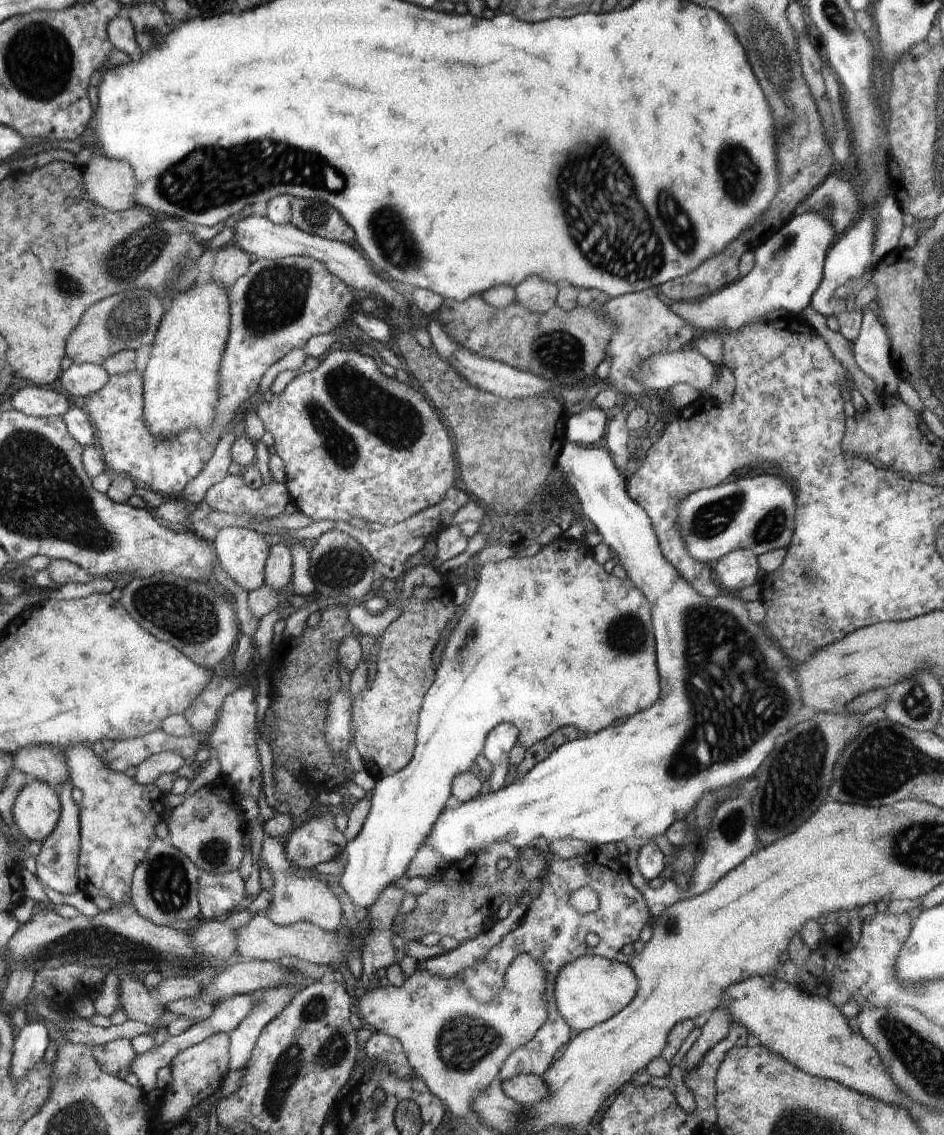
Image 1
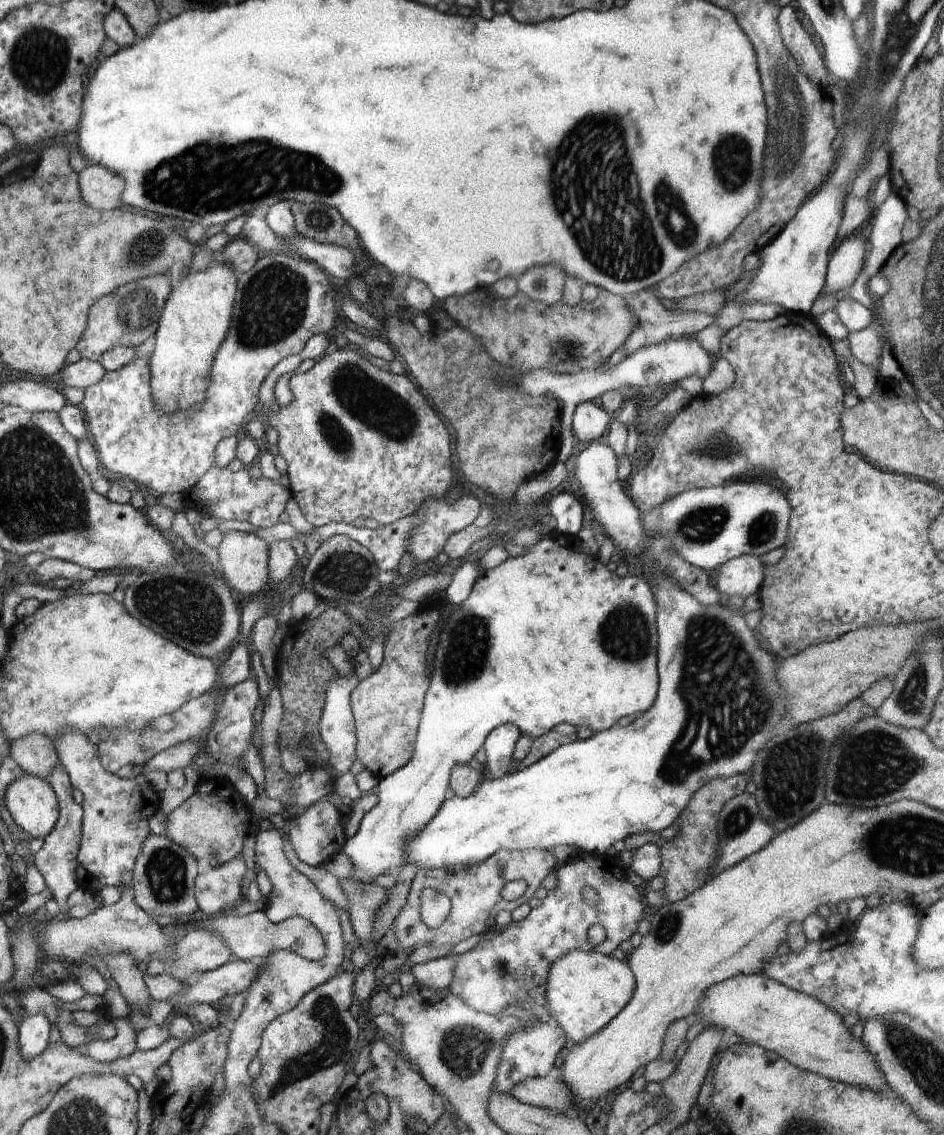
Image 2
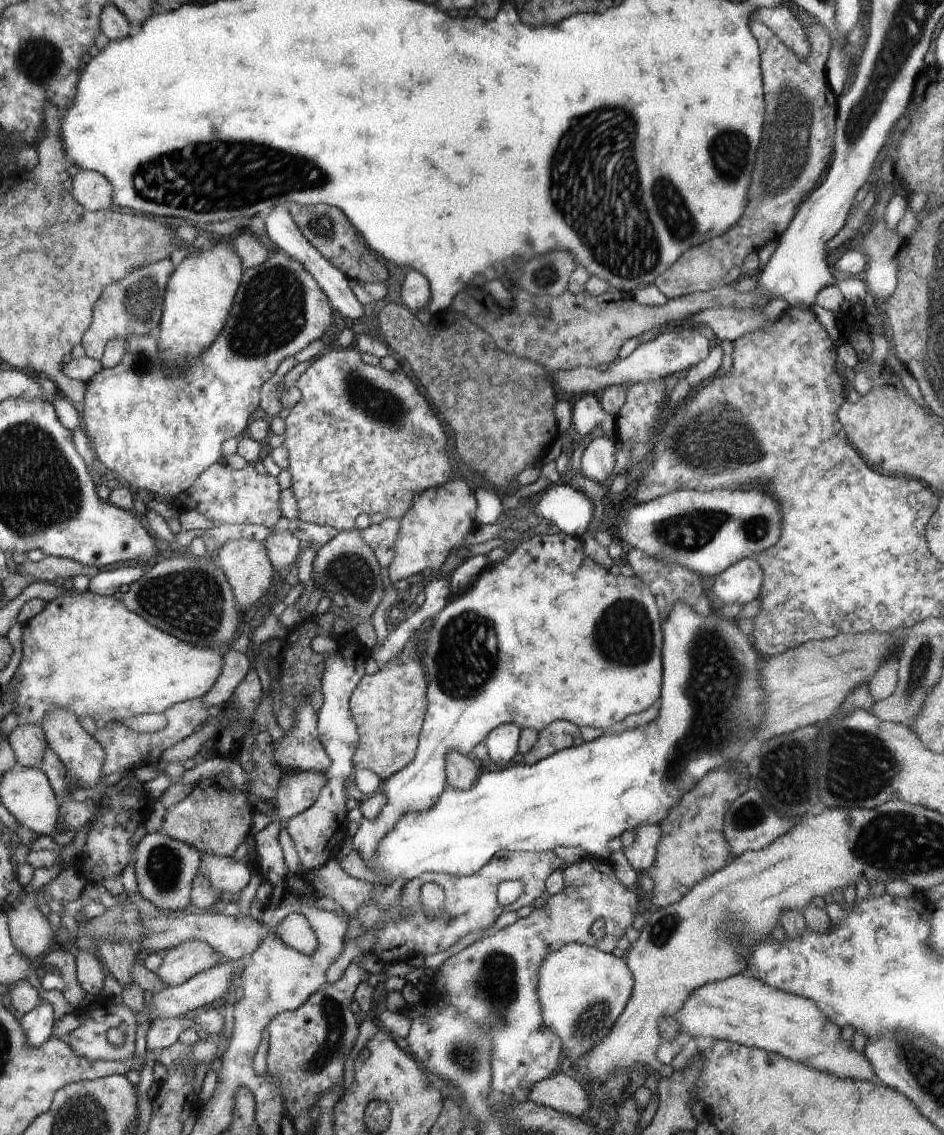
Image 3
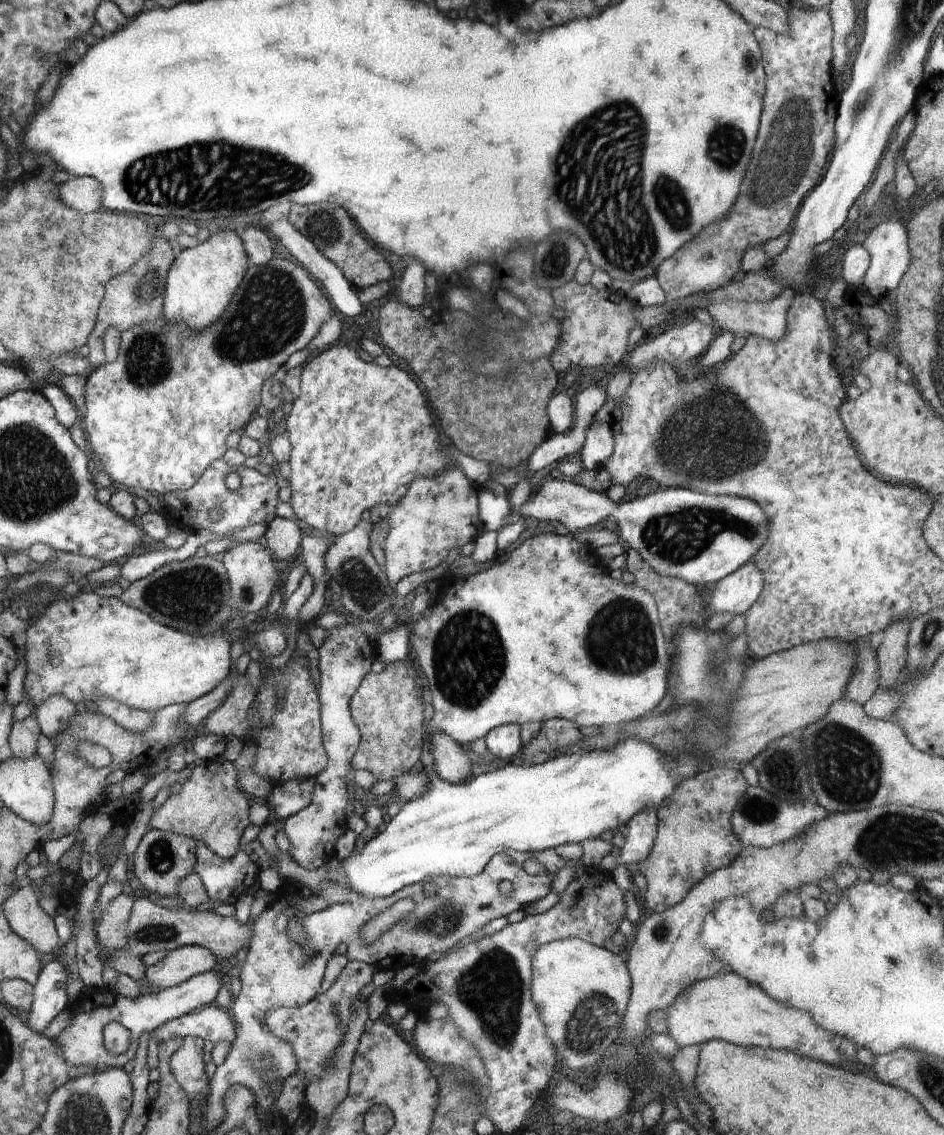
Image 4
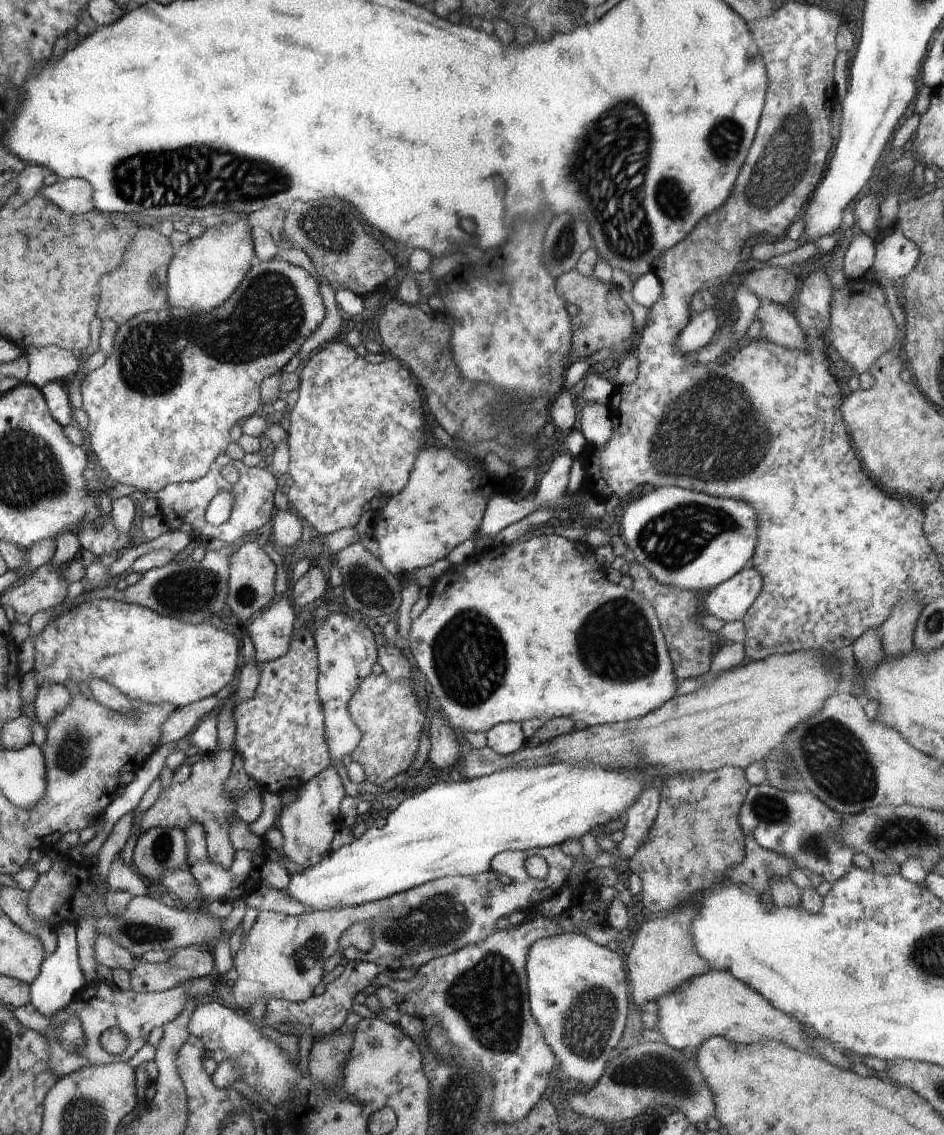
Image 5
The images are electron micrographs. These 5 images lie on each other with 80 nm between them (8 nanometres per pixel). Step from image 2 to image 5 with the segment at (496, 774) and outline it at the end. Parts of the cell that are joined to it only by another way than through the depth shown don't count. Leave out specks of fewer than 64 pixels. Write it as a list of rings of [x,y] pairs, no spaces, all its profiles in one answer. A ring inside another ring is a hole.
[[[504,722],[486,732],[487,746],[494,752],[509,756],[519,752],[525,745],[526,739],[522,726],[518,722]]]

